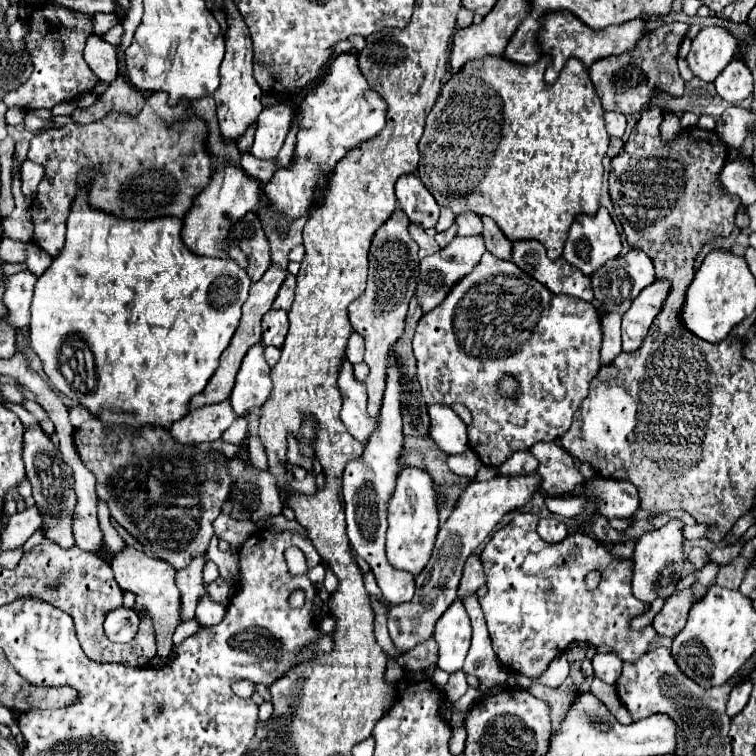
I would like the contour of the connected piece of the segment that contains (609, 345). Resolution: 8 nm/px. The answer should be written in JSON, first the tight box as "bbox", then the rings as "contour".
{"bbox":[601,314,621,366],"contour":[[[605,314],[601,326],[603,326],[601,364],[607,366],[621,354],[621,314]]]}

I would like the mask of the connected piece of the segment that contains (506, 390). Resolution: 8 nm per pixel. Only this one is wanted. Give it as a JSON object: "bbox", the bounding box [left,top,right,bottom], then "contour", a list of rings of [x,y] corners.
{"bbox":[499,376,517,398],"contour":[[[513,376],[501,378],[499,390],[501,390],[501,394],[505,394],[507,398],[515,398],[515,396],[517,396],[517,380],[515,380]]]}

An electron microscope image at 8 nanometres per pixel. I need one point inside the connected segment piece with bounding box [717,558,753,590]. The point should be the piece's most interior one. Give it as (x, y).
(731, 575)

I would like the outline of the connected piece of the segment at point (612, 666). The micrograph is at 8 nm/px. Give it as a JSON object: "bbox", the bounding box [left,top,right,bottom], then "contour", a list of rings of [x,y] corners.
{"bbox":[593,654,623,684],"contour":[[[595,654],[593,658],[593,670],[595,670],[595,676],[607,684],[615,684],[619,674],[621,674],[621,664],[623,660],[617,656],[617,654]]]}

